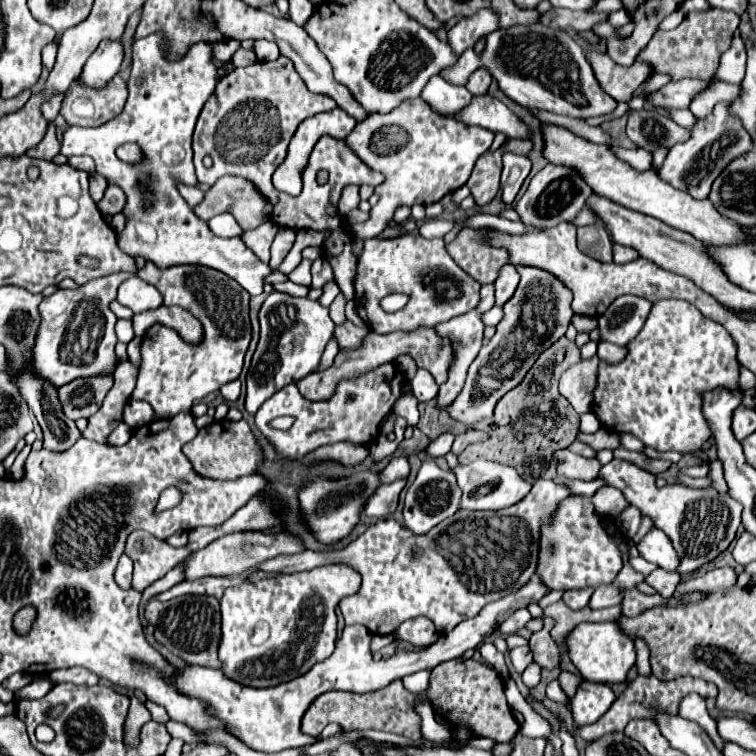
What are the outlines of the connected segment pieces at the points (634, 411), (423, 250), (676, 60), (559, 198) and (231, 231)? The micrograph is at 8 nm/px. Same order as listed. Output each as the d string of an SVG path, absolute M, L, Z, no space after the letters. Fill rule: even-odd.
M657 300L649 312L643 330L627 346L627 356L623 362L609 366L599 364L597 386L593 390L593 412L601 426L615 432L631 432L645 446L659 452L677 450L681 454L701 450L711 430L701 414L701 394L713 388L737 388L737 356L735 342L729 332L705 318L693 304L683 300Z
M405 234L393 240L365 240L355 276L355 306L363 322L373 332L389 334L397 330L413 332L417 328L431 328L477 308L477 304L479 286L469 286L469 274L453 262L443 240L427 240L421 234ZM391 292L405 292L411 296L409 304L393 314L379 306L379 300Z
M709 8L703 12L691 12L675 30L657 30L651 42L639 52L637 60L647 62L653 72L669 74L671 80L697 78L711 80L717 72L717 64L723 52L729 50L733 32L737 30L741 18L735 12Z
M547 164L543 170L539 170L531 182L523 198L517 202L515 210L521 216L523 224L533 224L533 226L543 226L543 228L553 228L561 222L573 220L575 214L585 206L585 200L593 194L589 184L585 184L583 176L575 172L575 168L565 168L557 164Z
M221 212L221 214L213 216L209 220L209 228L217 236L237 236L237 234L241 234L241 226L237 224L237 220L233 218L231 212Z

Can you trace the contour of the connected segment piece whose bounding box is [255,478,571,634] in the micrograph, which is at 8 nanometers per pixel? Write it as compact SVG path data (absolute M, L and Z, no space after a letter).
M535 480L531 492L517 504L503 510L457 510L449 520L433 526L427 534L413 534L405 526L397 524L393 518L381 518L373 526L369 526L357 540L347 544L341 550L315 552L305 550L293 556L277 556L263 562L255 570L265 572L281 572L295 574L307 572L325 564L349 564L355 572L361 574L361 588L353 596L341 600L341 612L345 624L361 624L371 634L393 634L399 624L415 616L427 616L433 620L439 634L453 630L459 622L473 618L481 612L481 608L489 602L495 602L509 592L517 592L517 588L525 586L535 572L537 550L539 550L539 528L547 522L551 510L555 510L557 502L567 498L571 492L551 480Z

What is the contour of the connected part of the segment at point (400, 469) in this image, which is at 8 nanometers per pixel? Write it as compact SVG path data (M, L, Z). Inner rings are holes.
M393 456L389 460L389 464L379 472L379 482L381 484L391 484L395 480L407 478L409 474L409 462L405 456Z

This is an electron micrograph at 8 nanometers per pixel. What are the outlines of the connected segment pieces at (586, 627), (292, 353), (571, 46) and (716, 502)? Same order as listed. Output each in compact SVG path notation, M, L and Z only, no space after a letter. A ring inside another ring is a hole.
M615 622L601 624L579 624L565 636L565 650L585 680L617 684L625 682L631 666L635 666L635 646Z
M271 292L259 310L261 322L261 340L253 354L253 362L247 374L247 396L245 396L245 410L255 414L273 392L279 392L283 386L293 384L307 374L315 372L319 366L321 354L325 344L333 336L335 324L329 318L329 310L319 302L309 298L295 298L283 292ZM277 324L293 324L291 328L283 330L277 336Z
M531 24L491 32L481 56L477 56L473 48L467 48L457 64L453 64L453 68L445 68L440 76L451 84L467 84L471 72L479 66L485 66L495 76L499 88L511 100L531 110L547 110L571 118L589 118L611 114L617 108L617 102L599 86L593 68L583 54L581 42L565 30Z
M611 460L609 464L601 466L599 478L605 480L609 486L615 486L623 492L623 496L653 518L655 526L661 528L671 540L673 548L681 558L681 566L677 568L679 574L687 574L697 570L699 566L717 558L735 538L735 532L741 524L741 504L731 496L717 494L715 490L695 490L685 488L681 484L667 484L665 488L655 486L655 476L639 466L625 462L625 460Z

